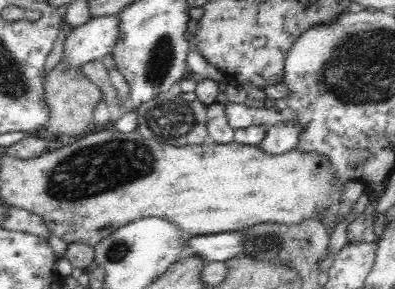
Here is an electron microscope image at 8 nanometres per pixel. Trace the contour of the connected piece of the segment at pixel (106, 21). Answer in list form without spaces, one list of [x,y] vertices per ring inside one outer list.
[[[116,16],[94,17],[76,26],[67,28],[63,40],[63,58],[71,67],[102,60],[111,53],[117,40]]]

